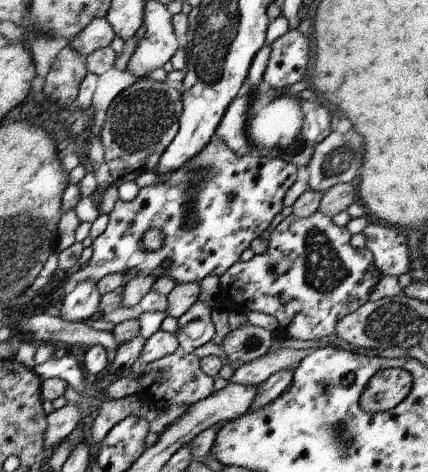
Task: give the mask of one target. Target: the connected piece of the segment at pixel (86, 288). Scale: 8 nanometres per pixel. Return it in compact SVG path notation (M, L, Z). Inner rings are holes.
M88 279L67 290L58 318L69 323L95 318L96 308L102 296L100 285Z

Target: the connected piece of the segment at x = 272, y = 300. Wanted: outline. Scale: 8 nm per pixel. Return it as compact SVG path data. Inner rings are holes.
M317 211L306 218L294 214L284 218L269 236L263 253L244 262L239 261L219 278L219 293L215 308L230 311L258 311L271 314L278 320L279 328L287 330L286 336L296 340L318 340L334 336L339 320L369 302L370 293L382 278L376 268L374 253L368 247L356 248L350 244L351 234L324 213ZM278 262L292 262L288 272L278 274Z

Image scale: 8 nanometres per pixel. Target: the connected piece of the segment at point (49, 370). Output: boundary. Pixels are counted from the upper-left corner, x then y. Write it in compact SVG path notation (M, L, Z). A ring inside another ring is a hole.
M69 352L61 359L53 357L45 363L35 366L33 370L44 379L58 377L64 379L75 390L82 391L84 368Z

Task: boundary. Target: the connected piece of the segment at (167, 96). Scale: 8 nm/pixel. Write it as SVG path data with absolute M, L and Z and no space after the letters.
M141 78L120 92L103 114L104 128L100 142L110 176L117 184L136 180L142 172L156 172L160 157L172 142L179 129L183 111L182 91L169 86L166 81Z

